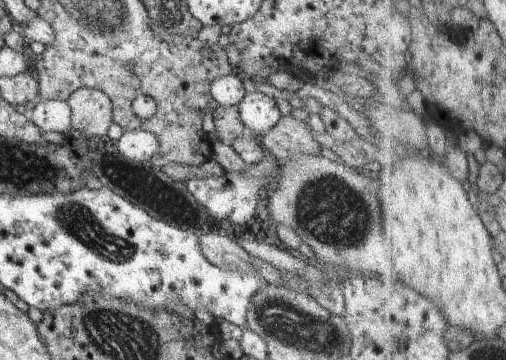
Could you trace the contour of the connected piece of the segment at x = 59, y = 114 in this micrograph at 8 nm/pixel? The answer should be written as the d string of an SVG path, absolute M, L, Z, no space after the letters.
M41 99L28 116L42 131L65 134L65 131L71 129L71 110L67 100Z

